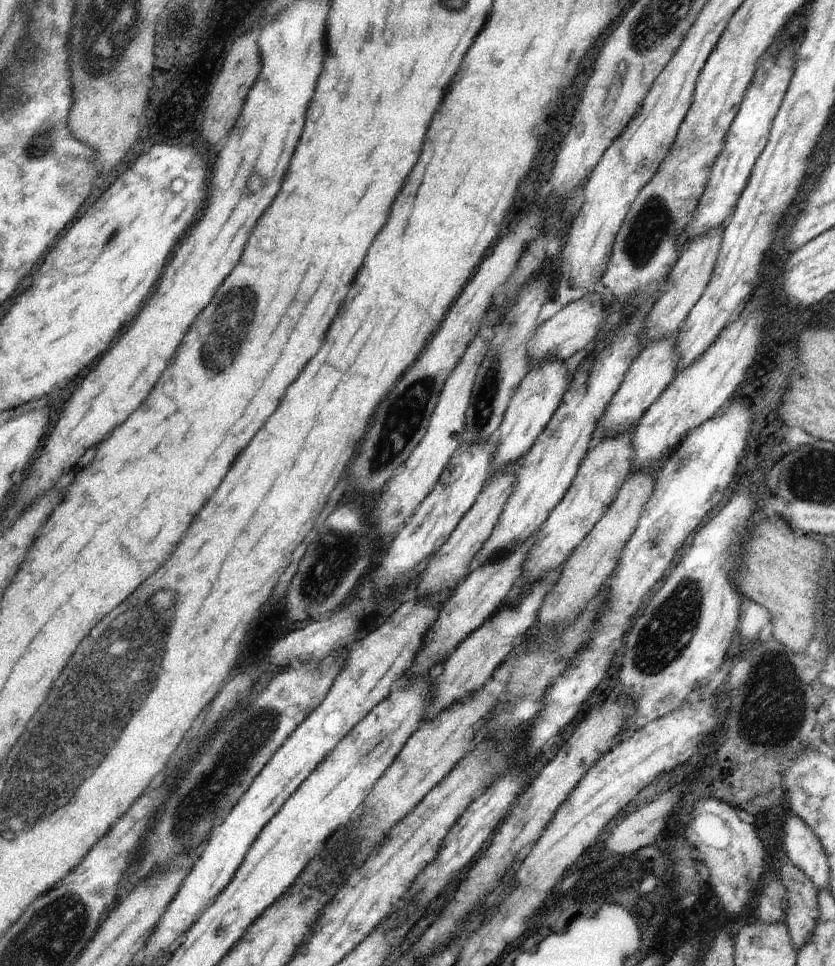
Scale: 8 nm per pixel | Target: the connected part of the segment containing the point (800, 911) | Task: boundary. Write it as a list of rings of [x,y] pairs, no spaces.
[[[790,862],[779,866],[778,881],[787,892],[783,921],[793,950],[799,950],[817,922],[817,889],[799,868]]]

